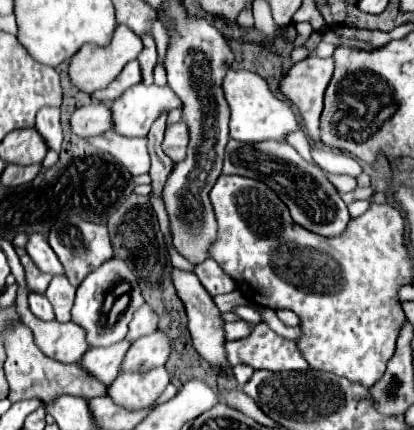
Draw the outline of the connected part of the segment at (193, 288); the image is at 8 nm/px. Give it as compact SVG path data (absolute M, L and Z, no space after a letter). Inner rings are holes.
M174 269L172 271L172 279L174 279L174 287L178 291L178 297L184 301L186 305L186 313L188 313L188 331L192 335L192 343L194 343L194 349L214 367L222 367L226 369L228 375L232 375L232 369L226 361L226 353L224 353L224 331L222 331L222 325L224 321L218 319L218 307L214 303L214 299L208 295L208 291L204 291L202 283L196 279L194 273L186 273L186 271L178 271Z

